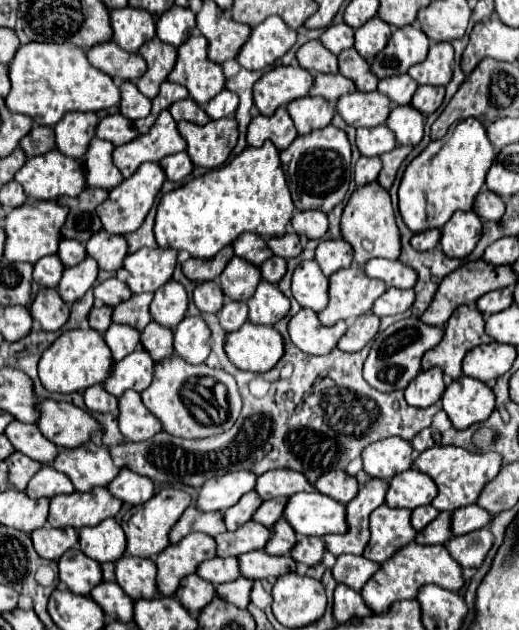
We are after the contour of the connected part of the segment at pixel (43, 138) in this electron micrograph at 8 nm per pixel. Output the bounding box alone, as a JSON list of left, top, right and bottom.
[21,127,55,157]

